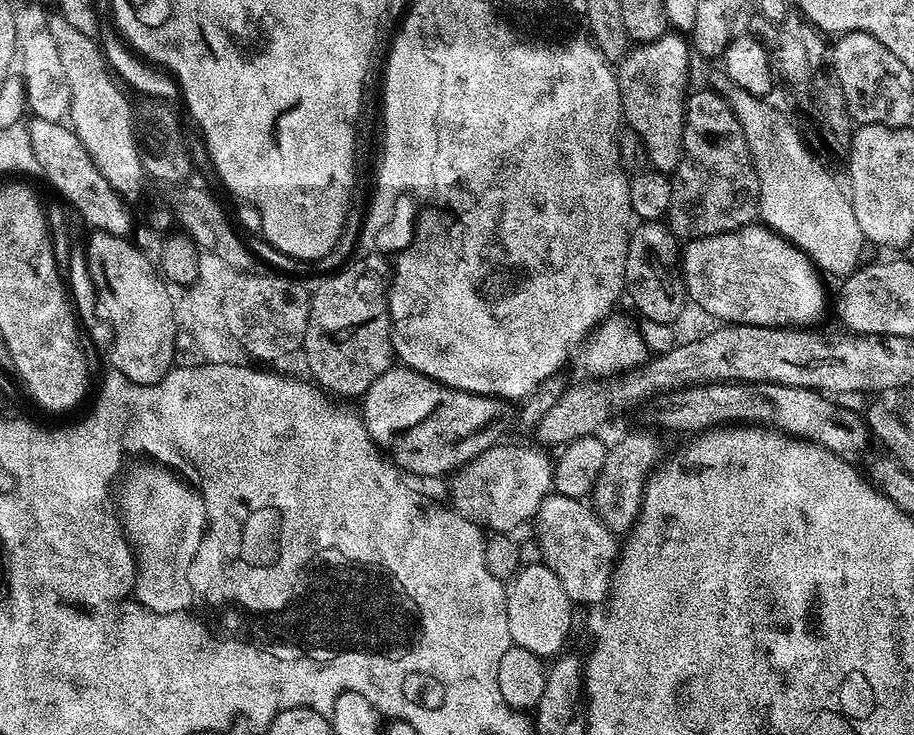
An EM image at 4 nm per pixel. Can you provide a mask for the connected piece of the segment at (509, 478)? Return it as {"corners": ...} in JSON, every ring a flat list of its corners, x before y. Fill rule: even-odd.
{"corners":[[501,442,464,465,454,476,455,511,492,534,515,533,519,524,526,523,531,516,533,519,554,488,553,457,548,457,543,447,535,447,515,448,512,444]]}

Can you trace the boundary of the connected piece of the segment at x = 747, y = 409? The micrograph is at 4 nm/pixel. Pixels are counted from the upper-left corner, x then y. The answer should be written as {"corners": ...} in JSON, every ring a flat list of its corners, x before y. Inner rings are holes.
{"corners":[[700,384,665,395,655,405,656,420,676,432,695,434,717,426,771,426,837,454,849,454,862,447,864,439,870,436,865,421,861,417,859,420,850,409,839,408,828,400,831,399,825,393,814,388,781,384]]}

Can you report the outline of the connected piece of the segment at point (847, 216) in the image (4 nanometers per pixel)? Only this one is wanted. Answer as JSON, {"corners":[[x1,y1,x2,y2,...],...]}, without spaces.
{"corners":[[764,104,760,112,741,111,739,117,760,179,760,216,763,223,795,248,800,248,821,273,833,272,839,278,851,276,861,263,860,255,866,249,866,241,862,226,858,226,858,218,854,218,849,193,845,189,843,192,839,182,812,157,811,150,804,145,799,130,788,121,786,113,779,112,772,104]]}

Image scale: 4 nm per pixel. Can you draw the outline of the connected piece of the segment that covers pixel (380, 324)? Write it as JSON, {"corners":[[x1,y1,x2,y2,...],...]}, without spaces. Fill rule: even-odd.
{"corners":[[372,250,364,256,361,260,353,259,347,266,339,269,331,278,324,278,320,285,317,286,316,292,311,293,310,299,312,305,310,306,310,318,308,319,308,325,306,326,306,338,304,339,304,346,302,349,302,357,308,363,308,368,312,371,311,379,315,381,317,385,323,391,331,394,336,398,348,398,344,396,356,396,356,398,363,397,364,393,370,390,370,386,374,386,374,382,378,382,378,378,382,378,382,374,386,374,386,370,393,367,394,353,392,351,392,319,388,313,388,290,390,287,390,264,388,264,383,255,379,251]]}

